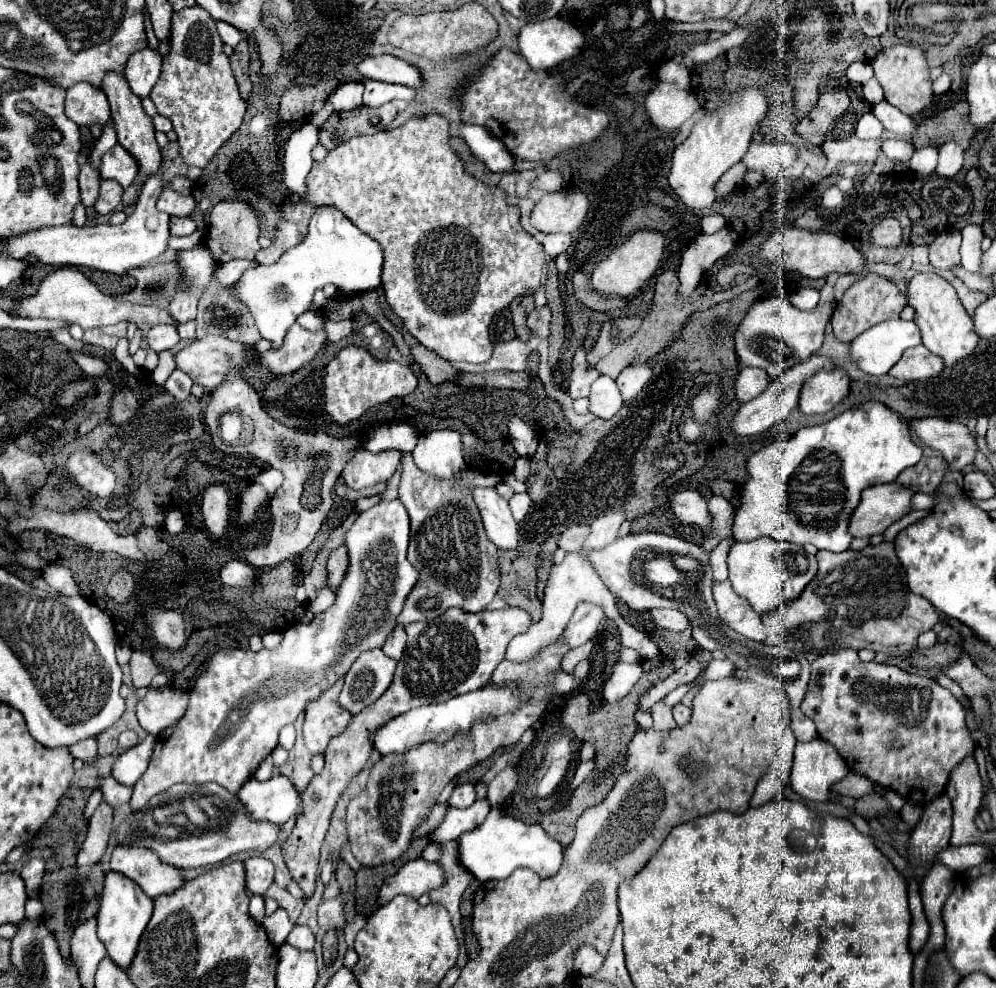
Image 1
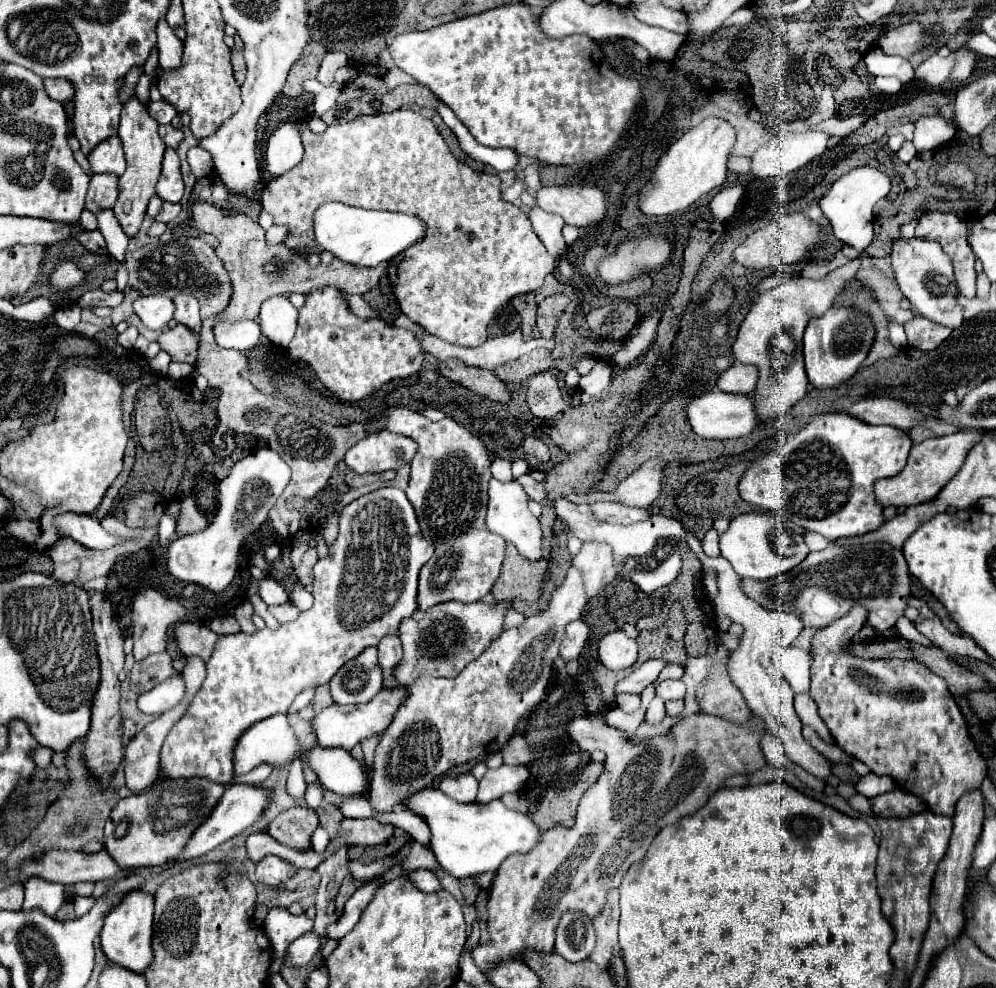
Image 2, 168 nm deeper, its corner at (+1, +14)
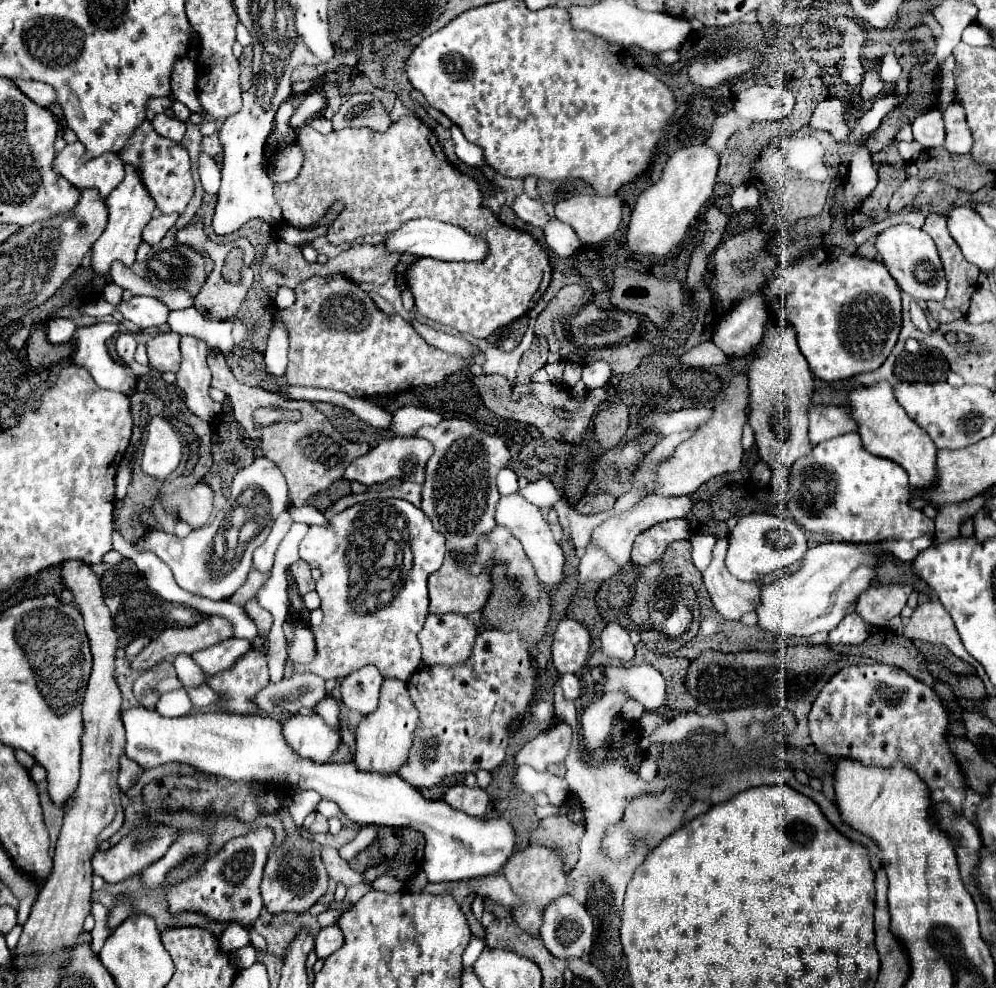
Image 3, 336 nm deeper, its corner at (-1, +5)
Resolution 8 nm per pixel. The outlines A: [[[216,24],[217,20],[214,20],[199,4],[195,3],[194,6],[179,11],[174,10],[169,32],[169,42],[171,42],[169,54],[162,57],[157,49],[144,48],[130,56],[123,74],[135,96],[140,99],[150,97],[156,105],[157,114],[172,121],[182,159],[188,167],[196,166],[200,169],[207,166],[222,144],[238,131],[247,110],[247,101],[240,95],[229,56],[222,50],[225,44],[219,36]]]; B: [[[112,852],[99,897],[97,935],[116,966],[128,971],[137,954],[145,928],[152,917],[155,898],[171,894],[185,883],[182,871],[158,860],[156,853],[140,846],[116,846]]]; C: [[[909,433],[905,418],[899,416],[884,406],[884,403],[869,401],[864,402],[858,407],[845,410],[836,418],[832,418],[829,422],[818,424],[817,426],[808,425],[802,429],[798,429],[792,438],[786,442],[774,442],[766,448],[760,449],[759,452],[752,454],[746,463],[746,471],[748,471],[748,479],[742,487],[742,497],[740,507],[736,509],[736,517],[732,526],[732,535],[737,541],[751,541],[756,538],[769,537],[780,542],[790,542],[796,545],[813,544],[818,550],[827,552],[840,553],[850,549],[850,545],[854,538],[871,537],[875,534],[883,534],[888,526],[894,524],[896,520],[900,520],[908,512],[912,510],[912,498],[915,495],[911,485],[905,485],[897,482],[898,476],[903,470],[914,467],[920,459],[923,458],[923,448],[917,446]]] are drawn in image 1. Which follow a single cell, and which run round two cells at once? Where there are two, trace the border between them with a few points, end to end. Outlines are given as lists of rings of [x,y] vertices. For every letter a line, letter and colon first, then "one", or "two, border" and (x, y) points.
A: two, border (163, 57), (161, 59), (160, 73), (149, 91), (149, 96)
B: two, border (108, 870), (121, 873), (134, 882), (145, 894), (154, 899)
C: two, border (896, 481), (875, 483), (861, 492), (859, 503), (848, 521), (848, 530), (855, 536)

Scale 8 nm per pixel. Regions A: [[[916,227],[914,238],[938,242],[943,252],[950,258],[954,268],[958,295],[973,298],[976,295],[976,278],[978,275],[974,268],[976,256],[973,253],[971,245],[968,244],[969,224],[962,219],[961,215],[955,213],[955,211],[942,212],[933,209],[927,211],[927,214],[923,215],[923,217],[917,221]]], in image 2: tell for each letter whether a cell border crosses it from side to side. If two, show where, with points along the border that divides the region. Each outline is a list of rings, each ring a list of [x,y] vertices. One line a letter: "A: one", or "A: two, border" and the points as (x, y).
A: one

